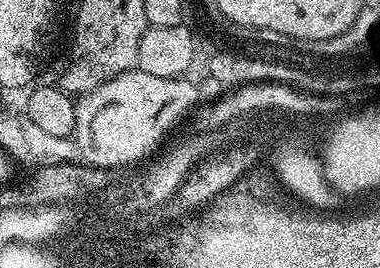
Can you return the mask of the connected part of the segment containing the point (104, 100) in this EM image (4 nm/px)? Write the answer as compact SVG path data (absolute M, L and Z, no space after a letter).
M132 68L105 80L88 94L78 95L75 107L75 133L78 159L89 166L114 168L142 163L152 157L163 138L173 126L192 108L198 107L200 100L191 86L178 80L149 76L149 72Z

